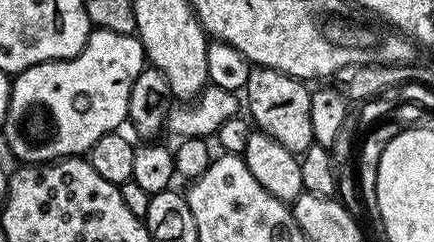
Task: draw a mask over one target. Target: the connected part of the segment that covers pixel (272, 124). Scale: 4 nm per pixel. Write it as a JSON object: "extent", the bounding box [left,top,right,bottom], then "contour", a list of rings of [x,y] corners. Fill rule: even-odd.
{"extent":[245,66,315,157],"contour":[[[252,66],[251,76],[245,88],[245,107],[246,110],[247,107],[251,110],[250,122],[258,130],[273,137],[273,141],[281,141],[285,149],[289,149],[300,157],[311,148],[315,141],[312,120],[309,118],[310,100],[311,91],[304,80],[295,79],[277,69]]]}

